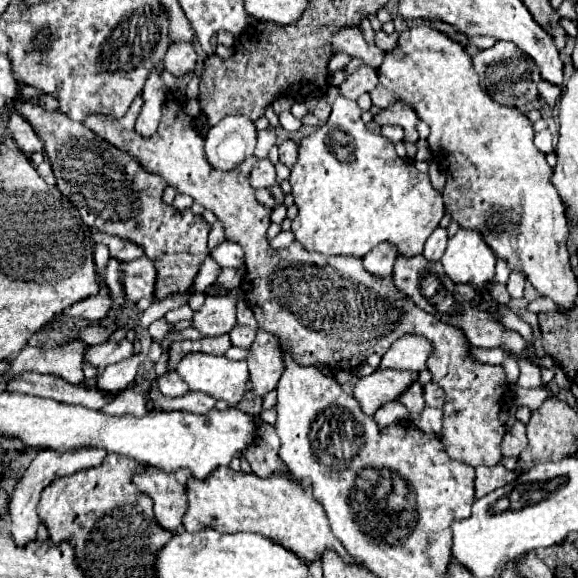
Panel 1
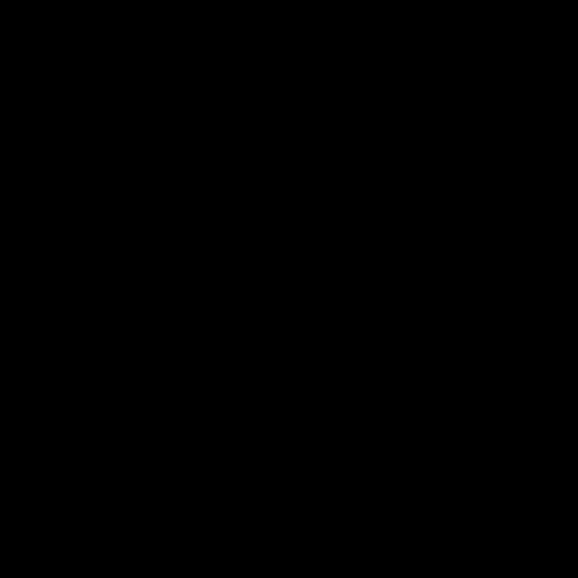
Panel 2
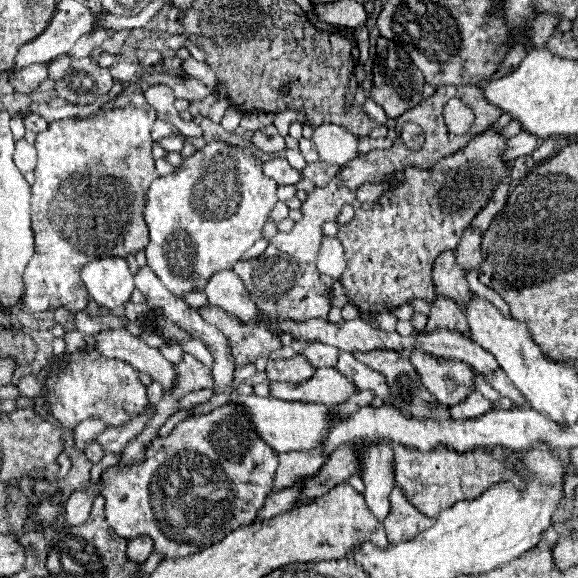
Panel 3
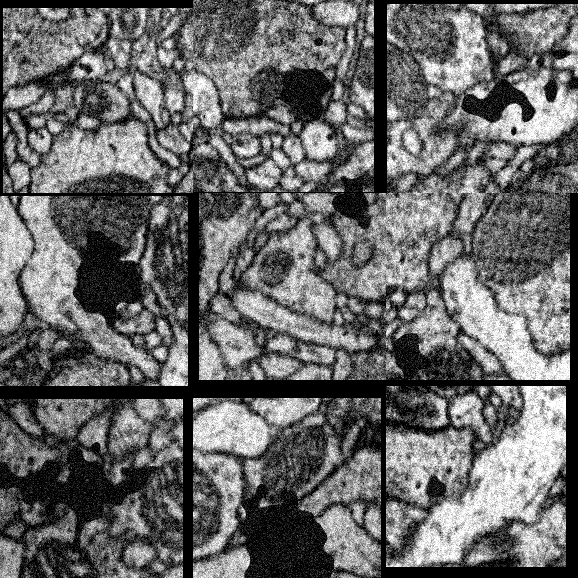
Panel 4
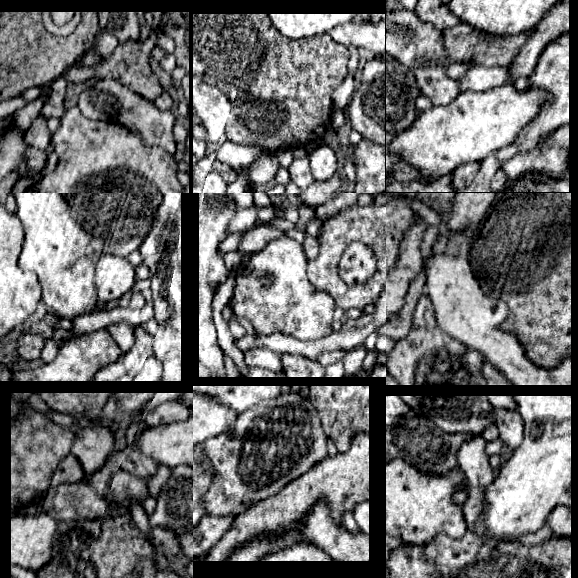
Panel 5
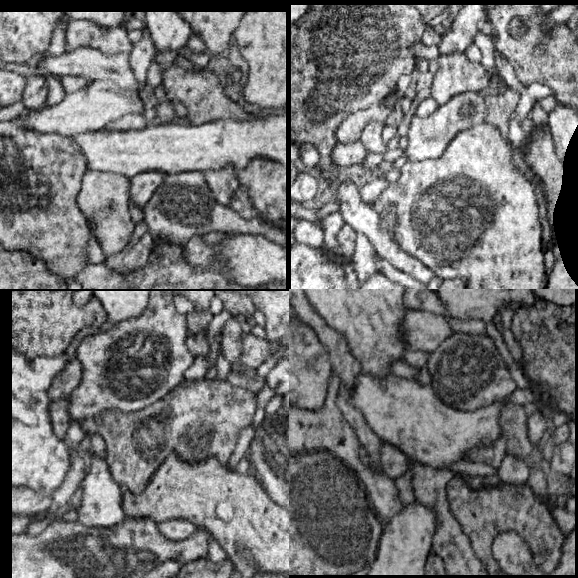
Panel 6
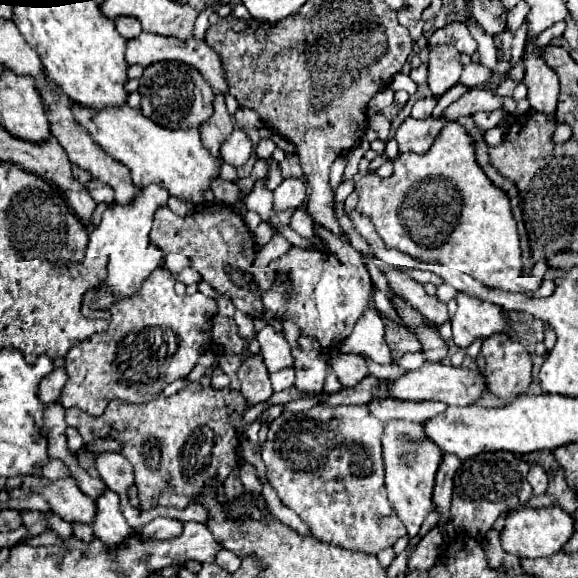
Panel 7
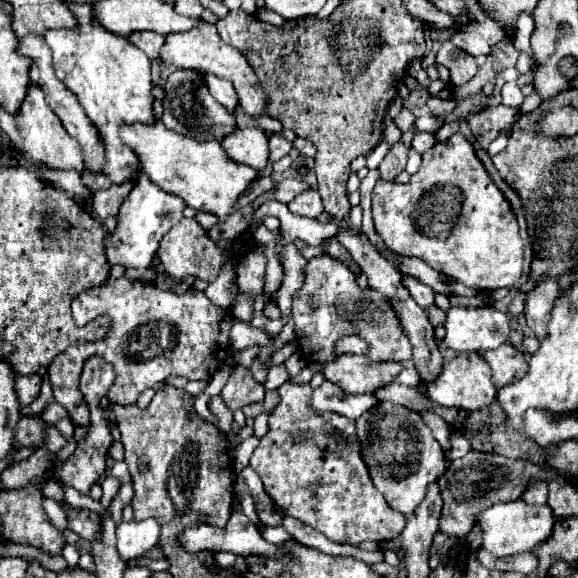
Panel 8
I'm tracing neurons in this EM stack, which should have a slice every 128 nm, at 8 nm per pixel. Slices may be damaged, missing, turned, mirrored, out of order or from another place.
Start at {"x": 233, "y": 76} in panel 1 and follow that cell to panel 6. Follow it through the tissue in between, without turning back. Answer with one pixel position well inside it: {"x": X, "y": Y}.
{"x": 304, "y": 80}

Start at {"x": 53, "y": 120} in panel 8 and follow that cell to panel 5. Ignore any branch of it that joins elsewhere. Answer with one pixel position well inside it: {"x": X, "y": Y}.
{"x": 563, "y": 69}

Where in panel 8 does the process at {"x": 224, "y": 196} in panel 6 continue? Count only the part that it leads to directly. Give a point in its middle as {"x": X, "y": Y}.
{"x": 537, "y": 495}

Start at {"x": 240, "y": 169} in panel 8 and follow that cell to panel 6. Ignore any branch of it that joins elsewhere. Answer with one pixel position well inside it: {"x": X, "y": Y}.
{"x": 411, "y": 417}

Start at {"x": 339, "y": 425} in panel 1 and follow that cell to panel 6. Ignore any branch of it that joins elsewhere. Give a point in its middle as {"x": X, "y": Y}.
{"x": 96, "y": 256}

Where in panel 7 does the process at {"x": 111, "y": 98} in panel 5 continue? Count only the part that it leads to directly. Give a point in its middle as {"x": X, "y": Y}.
{"x": 414, "y": 137}

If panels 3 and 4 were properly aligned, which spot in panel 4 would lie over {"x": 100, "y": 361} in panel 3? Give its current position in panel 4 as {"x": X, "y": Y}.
{"x": 95, "y": 364}

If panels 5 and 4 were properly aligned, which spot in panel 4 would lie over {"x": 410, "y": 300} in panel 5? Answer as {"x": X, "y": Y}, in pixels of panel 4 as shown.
{"x": 412, "y": 285}

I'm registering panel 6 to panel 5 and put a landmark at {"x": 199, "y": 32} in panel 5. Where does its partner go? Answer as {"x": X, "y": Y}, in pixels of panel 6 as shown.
{"x": 383, "y": 35}

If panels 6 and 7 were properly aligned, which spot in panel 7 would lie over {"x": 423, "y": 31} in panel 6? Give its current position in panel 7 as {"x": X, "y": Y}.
{"x": 409, "y": 26}

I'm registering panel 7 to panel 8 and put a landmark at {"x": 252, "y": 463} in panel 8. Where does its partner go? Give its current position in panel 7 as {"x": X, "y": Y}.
{"x": 264, "y": 463}

